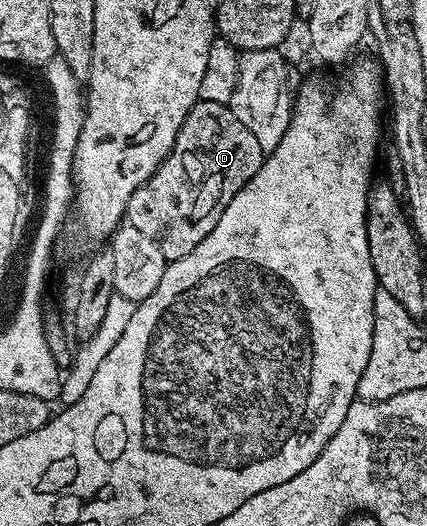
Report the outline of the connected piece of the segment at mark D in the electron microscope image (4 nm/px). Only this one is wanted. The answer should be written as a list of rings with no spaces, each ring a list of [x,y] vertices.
[[[196,101],[195,106],[185,115],[185,123],[181,131],[177,131],[177,139],[169,151],[169,155],[157,167],[157,171],[137,191],[133,191],[133,199],[129,199],[125,214],[126,224],[137,227],[137,231],[142,231],[157,247],[161,247],[161,255],[165,255],[167,262],[173,262],[189,255],[213,227],[217,227],[217,219],[229,207],[233,195],[257,175],[257,171],[263,165],[265,154],[261,143],[257,143],[257,138],[253,136],[253,131],[233,115],[230,104],[209,103],[208,101]]]

